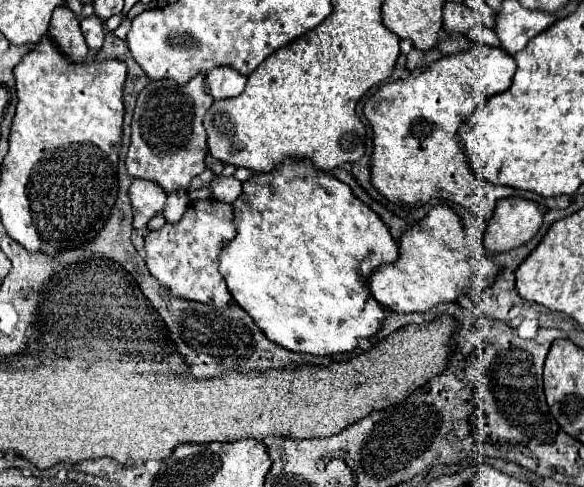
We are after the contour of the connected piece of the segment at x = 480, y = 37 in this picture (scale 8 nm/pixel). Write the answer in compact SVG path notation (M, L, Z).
M475 28L475 30L469 32L469 38L477 40L477 42L483 42L483 44L489 44L489 46L501 46L499 38L497 38L495 32L489 30L489 28Z

